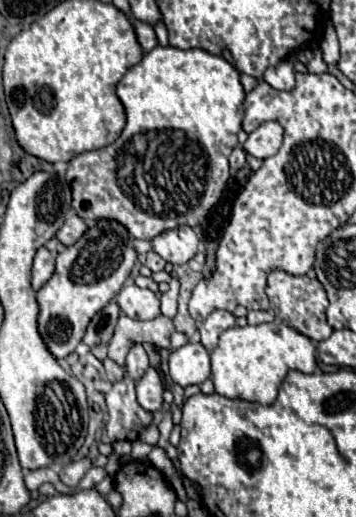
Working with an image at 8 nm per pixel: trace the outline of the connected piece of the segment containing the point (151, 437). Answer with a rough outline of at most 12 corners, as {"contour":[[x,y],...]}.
{"contour":[[155,423],[139,433],[139,441],[157,445],[159,439]]}

